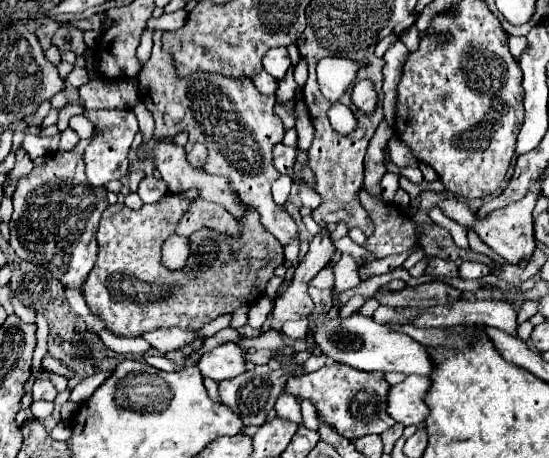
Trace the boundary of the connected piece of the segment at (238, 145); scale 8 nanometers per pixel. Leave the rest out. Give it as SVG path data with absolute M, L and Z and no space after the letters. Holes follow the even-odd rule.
M156 30L152 56L138 74L139 93L145 94L143 103L156 122L154 138L172 140L176 132L188 130L192 142L202 142L208 148L204 170L228 178L242 196L242 202L260 212L262 226L274 234L282 246L298 240L298 224L288 210L272 198L272 184L280 178L278 170L272 166L272 146L284 136L282 120L274 114L276 98L260 94L248 80L226 78L220 74L190 74L182 80L176 78L176 74L172 74L172 60L162 50L160 38L162 30ZM176 88L182 88L184 94L174 94ZM196 112L202 112L202 122Z

